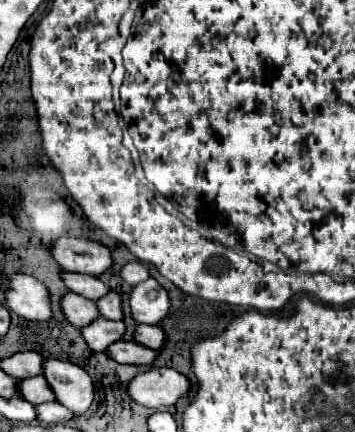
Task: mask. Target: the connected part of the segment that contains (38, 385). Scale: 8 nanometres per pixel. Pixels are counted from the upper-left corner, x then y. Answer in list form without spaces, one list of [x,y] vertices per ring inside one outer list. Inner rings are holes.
[[[42,375],[40,377],[28,377],[28,379],[20,381],[20,397],[30,401],[32,405],[56,401],[56,395],[52,393],[52,387],[48,385],[48,381]]]

